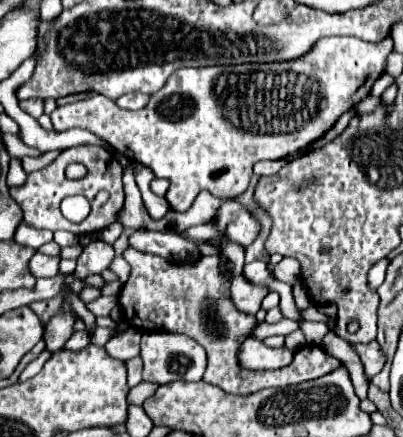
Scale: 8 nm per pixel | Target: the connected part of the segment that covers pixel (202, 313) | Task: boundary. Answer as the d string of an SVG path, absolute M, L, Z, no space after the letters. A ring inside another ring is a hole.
M128 247L123 253L130 265L130 277L124 283L118 303L122 307L122 317L130 327L138 331L170 331L184 333L200 343L208 353L208 369L204 381L218 385L220 389L234 395L250 395L264 387L284 387L310 379L318 379L332 369L342 367L338 359L328 355L322 347L306 345L294 354L294 359L286 369L275 371L251 371L240 367L238 353L246 337L258 325L256 317L240 313L232 299L228 297L230 279L220 269L220 257L200 255L194 263L176 263L149 253Z

